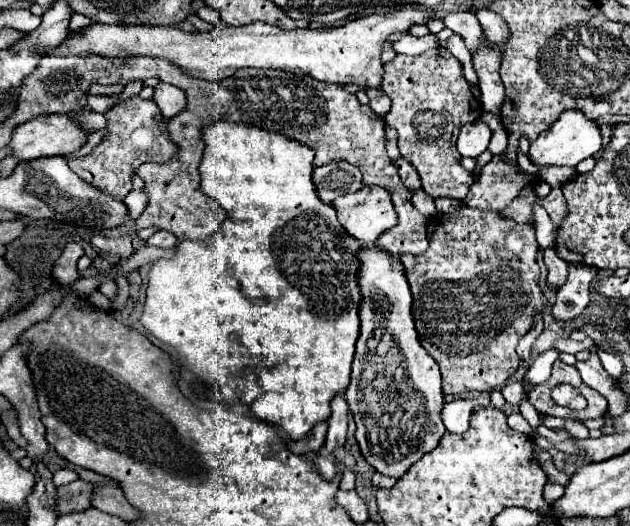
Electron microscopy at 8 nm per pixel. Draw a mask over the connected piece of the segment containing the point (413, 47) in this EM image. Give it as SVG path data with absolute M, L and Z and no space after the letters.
M404 34L398 42L394 42L394 50L398 54L412 54L412 56L424 54L426 50L438 48L438 46L440 46L440 42L434 34L428 34L428 36L422 36L422 38L412 36L412 34Z

